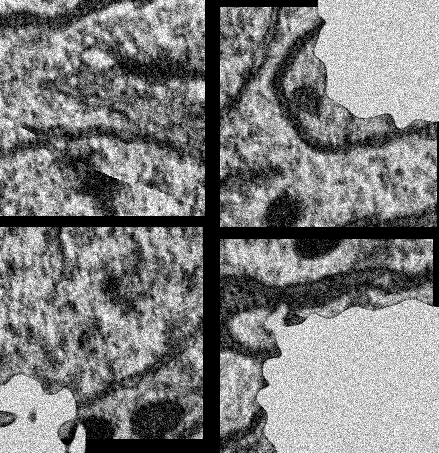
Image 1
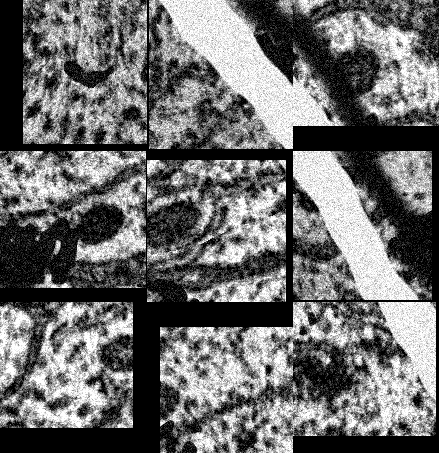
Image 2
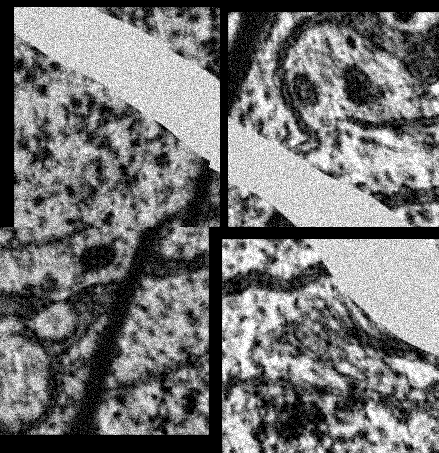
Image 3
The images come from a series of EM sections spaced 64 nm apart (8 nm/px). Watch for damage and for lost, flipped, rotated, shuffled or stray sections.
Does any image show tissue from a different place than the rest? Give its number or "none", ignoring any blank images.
none

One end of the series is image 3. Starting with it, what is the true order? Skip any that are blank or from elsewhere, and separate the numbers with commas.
3, 2, 1

